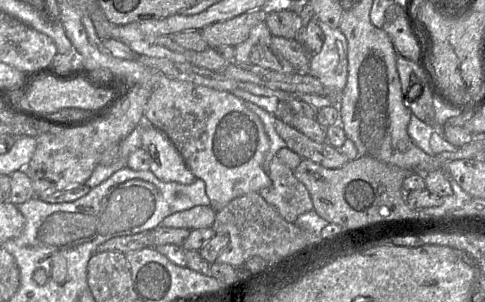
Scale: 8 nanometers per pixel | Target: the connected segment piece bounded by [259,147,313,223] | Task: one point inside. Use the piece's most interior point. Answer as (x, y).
(287, 194)

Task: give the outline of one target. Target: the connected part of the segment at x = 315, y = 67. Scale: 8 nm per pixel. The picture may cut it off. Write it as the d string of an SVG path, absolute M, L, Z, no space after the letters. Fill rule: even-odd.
M323 22L318 25L325 39L320 52L311 54L308 73L341 94L347 82L347 40L339 28L332 28Z

